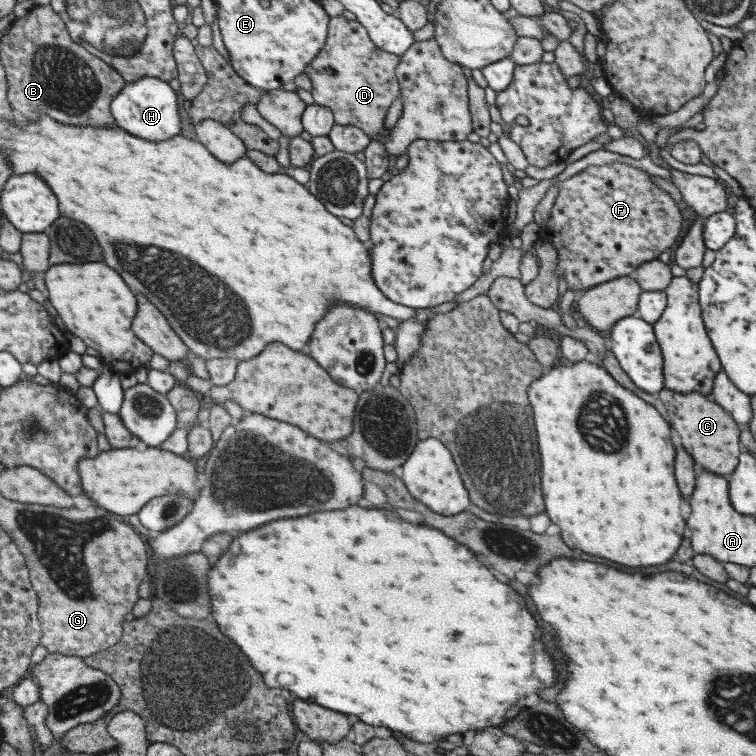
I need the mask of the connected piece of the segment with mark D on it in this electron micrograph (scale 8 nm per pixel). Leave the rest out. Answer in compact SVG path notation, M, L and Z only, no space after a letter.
M341 15L331 17L327 23L327 35L323 47L318 55L306 64L303 72L309 77L312 86L310 93L313 104L330 108L334 124L351 125L361 129L368 137L375 136L383 130L383 120L389 104L400 96L395 76L395 67L399 59L397 55L375 47L357 21L347 20Z

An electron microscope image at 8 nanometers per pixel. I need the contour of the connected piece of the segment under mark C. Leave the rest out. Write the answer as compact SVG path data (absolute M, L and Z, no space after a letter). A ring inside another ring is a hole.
M662 389L657 398L663 404L675 434L679 436L683 448L691 454L691 458L709 472L721 476L731 473L737 464L738 456L743 451L739 442L739 429L731 416L719 408L711 398L701 396L697 392L679 394Z

